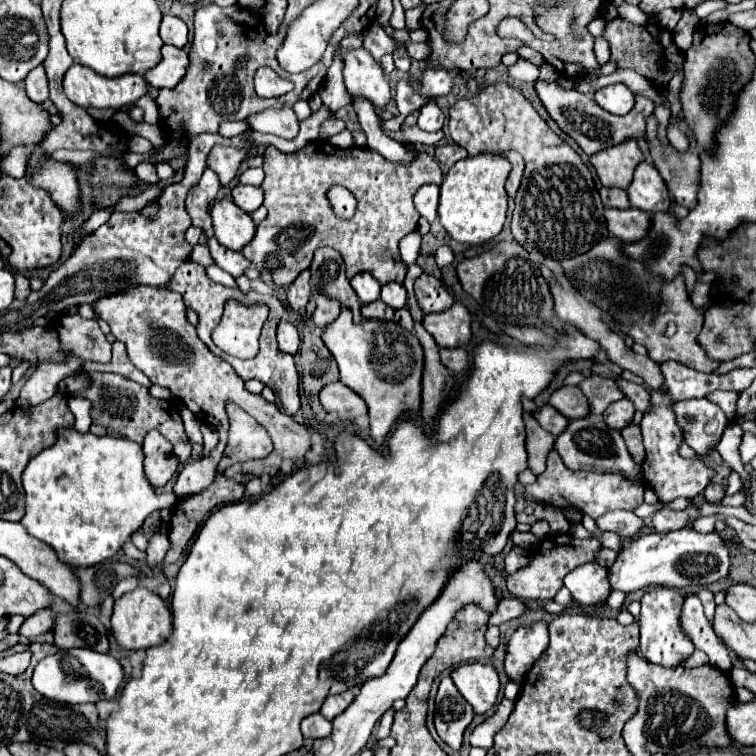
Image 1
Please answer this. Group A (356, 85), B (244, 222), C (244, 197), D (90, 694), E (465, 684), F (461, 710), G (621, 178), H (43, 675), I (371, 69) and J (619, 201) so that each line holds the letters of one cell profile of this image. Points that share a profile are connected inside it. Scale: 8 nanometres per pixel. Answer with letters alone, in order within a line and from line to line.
A I
B
C
D H
E
F
G
J

